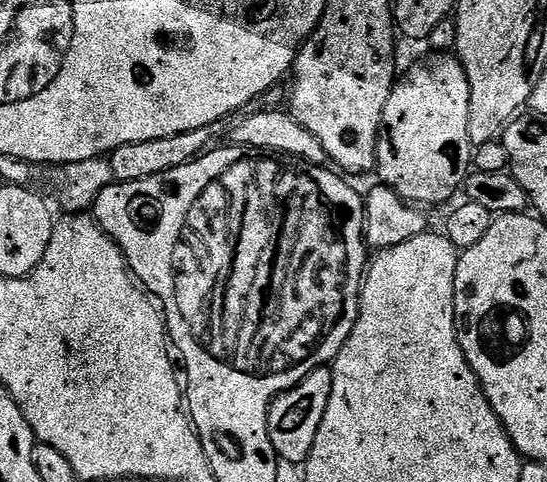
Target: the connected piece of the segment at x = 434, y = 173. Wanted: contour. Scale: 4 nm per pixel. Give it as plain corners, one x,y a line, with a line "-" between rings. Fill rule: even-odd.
433,52
426,62
413,66
402,73
387,96
387,108
383,108
381,129
383,137
377,142
378,174
384,185
390,186
399,196
422,208
437,206
453,193
460,191
471,173
475,147
467,136
467,116
471,104
471,84
461,59
453,52

